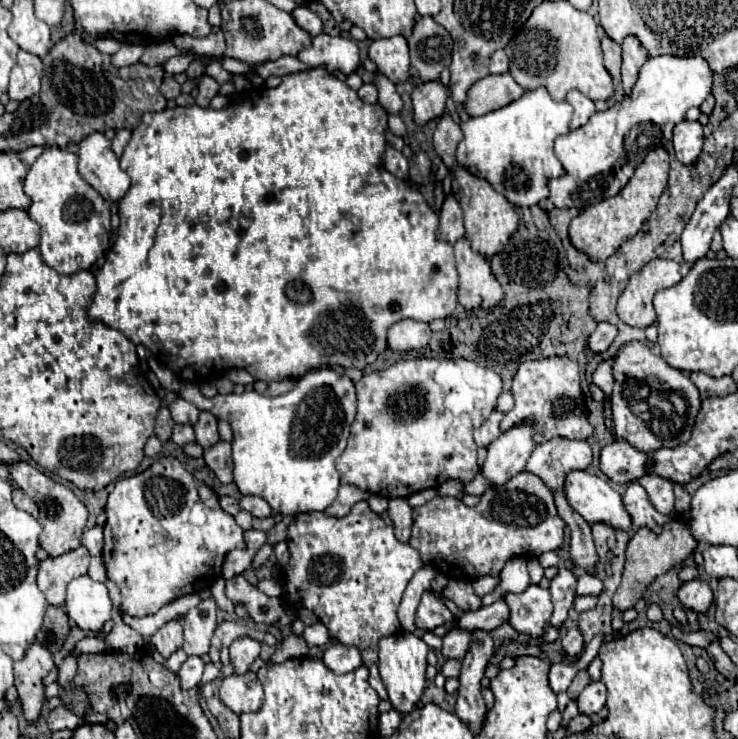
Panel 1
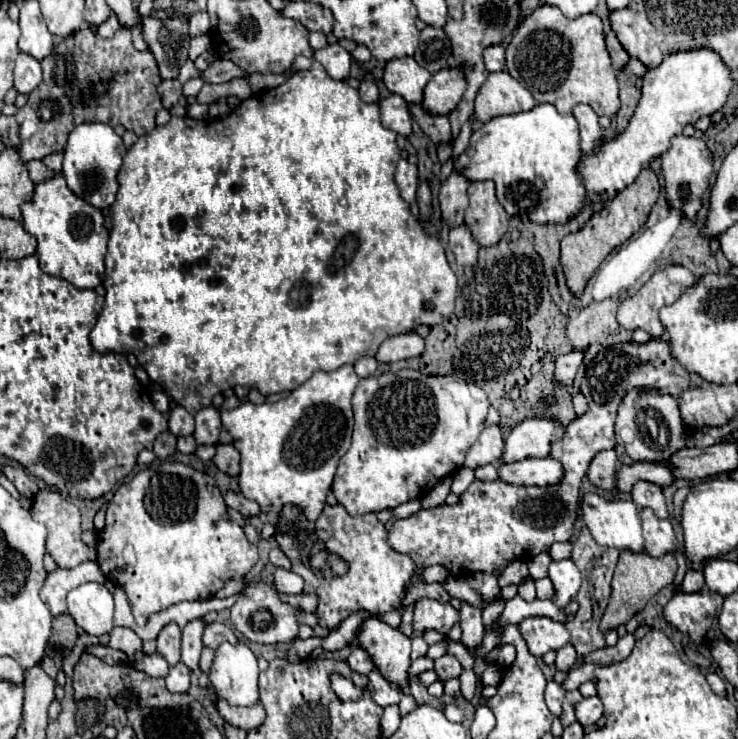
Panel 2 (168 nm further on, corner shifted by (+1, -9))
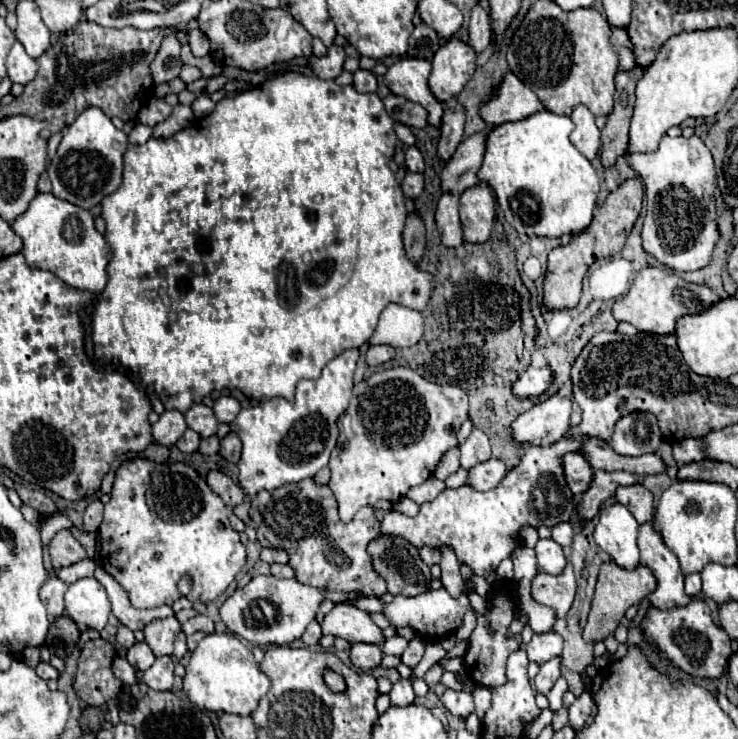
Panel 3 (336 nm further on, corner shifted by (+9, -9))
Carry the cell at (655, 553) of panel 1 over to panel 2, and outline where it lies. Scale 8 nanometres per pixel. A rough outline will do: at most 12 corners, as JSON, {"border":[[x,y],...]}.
{"border":[[622,550],[602,632],[628,624],[676,576],[674,554]]}

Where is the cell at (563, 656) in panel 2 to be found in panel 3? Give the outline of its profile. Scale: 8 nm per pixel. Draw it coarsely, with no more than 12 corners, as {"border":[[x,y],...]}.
{"border":[[556,656],[540,666],[534,678],[538,692],[546,694],[560,678]]}

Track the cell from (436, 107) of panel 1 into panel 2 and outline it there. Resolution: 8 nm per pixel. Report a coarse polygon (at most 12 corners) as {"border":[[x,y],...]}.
{"border":[[462,66],[438,70],[422,106],[450,114],[464,94]]}

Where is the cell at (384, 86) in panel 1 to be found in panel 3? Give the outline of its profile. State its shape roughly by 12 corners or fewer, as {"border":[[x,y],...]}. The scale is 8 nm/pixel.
{"border":[[394,124],[396,136],[412,146],[414,144],[414,134],[408,126]]}

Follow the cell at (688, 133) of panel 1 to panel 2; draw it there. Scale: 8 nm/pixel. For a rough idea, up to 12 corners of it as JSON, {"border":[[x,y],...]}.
{"border":[[674,136],[660,156],[666,204],[696,220],[712,176],[712,152]]}

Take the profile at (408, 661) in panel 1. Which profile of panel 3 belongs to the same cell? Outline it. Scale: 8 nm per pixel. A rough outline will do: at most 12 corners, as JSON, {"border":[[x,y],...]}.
{"border":[[348,604],[324,616],[322,634],[350,644],[386,642],[372,618]]}

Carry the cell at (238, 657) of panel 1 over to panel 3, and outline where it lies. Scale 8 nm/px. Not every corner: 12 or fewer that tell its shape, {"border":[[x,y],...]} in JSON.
{"border":[[234,634],[192,652],[184,690],[196,706],[248,716],[270,680]]}

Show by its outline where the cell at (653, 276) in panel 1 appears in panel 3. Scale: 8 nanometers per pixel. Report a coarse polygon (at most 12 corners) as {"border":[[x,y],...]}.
{"border":[[666,266],[638,272],[618,322],[674,334],[680,316],[720,300]]}

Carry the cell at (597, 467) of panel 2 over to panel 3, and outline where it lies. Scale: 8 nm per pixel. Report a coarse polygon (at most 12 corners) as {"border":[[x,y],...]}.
{"border":[[582,452],[564,460],[566,482],[584,494],[594,480],[594,468]]}

